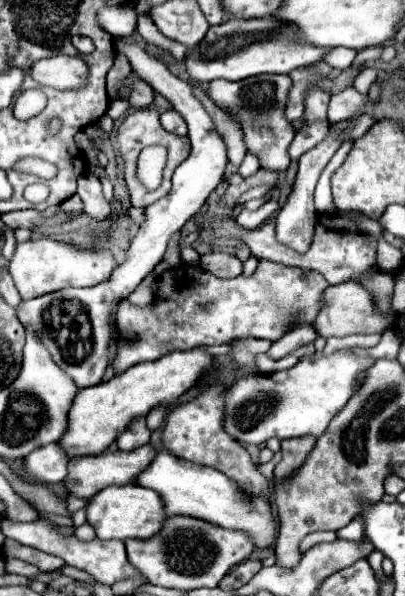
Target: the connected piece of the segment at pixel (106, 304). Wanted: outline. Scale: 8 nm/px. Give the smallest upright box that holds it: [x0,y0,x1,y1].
[18,38,226,388]

